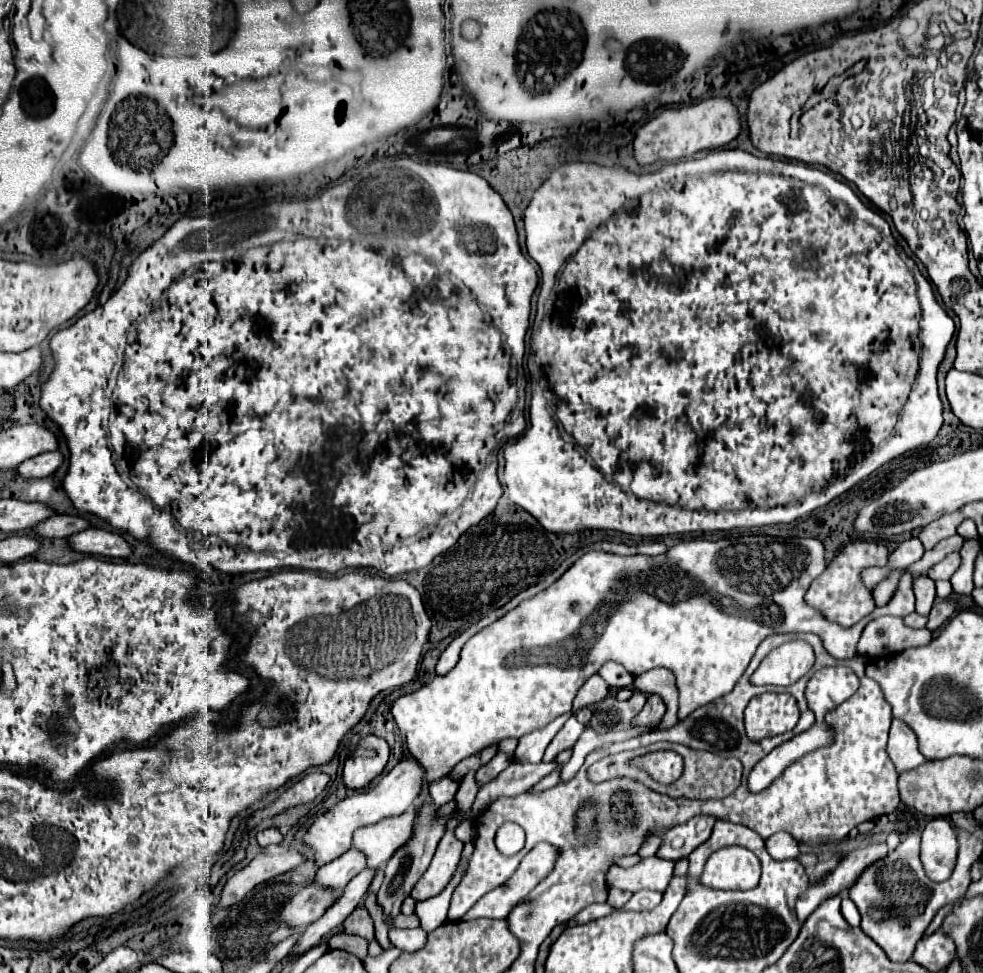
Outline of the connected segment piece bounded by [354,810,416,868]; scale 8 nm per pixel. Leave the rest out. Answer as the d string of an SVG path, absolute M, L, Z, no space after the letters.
M406 810L400 816L384 818L384 822L356 830L354 848L366 854L368 868L382 868L390 860L390 854L394 854L394 850L402 846L406 838L410 838L410 830L414 830L414 818L416 812Z

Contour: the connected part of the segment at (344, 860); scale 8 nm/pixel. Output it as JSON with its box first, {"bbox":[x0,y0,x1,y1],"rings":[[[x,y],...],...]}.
{"bbox":[314,848,366,890],"rings":[[[350,848],[346,854],[338,856],[338,860],[322,866],[318,870],[314,882],[334,888],[334,890],[342,890],[364,868],[366,868],[366,860],[362,858],[362,854],[358,854],[358,850],[354,850],[354,848]]]}

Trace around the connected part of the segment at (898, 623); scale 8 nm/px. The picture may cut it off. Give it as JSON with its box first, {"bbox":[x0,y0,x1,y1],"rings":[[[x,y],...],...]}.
{"bbox":[858,616,932,658],"rings":[[[882,616],[872,620],[858,642],[858,654],[866,658],[878,658],[882,650],[890,650],[890,654],[902,652],[906,648],[928,644],[932,634],[924,630],[910,628],[898,616]]]}

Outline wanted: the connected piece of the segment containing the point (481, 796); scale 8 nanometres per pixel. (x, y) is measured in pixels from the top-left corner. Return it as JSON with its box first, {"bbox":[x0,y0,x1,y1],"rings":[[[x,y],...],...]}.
{"bbox":[472,762,556,818],"rings":[[[512,762],[504,772],[498,774],[498,778],[494,778],[492,782],[488,782],[486,786],[482,786],[478,790],[478,798],[472,806],[472,818],[476,814],[480,814],[482,810],[486,810],[498,796],[516,796],[522,794],[526,790],[530,790],[534,784],[538,784],[546,774],[550,774],[556,768],[554,762],[550,764],[520,764],[520,762]]]}

